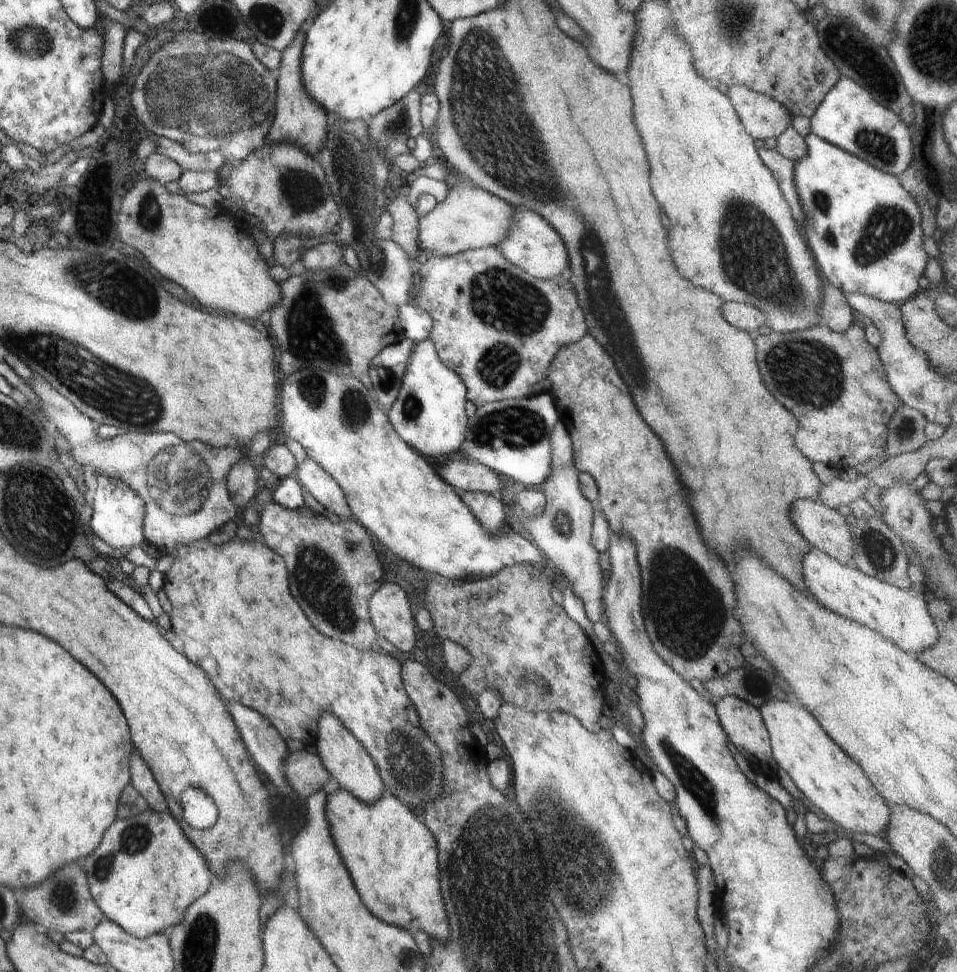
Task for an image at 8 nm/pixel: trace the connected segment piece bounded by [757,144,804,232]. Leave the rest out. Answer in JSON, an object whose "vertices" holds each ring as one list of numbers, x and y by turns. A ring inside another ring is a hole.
{"vertices":[[762,144,759,145,758,154,760,160,770,169,772,176,776,179,778,183,779,189,781,190,782,196,786,199,786,202,789,204,790,210,795,218,798,226,800,226,801,232,803,229,801,228,801,224,803,223,803,212,800,210,799,202,798,202,798,195,795,191,795,184,793,179,793,162,784,158,776,149,768,149,765,148]]}

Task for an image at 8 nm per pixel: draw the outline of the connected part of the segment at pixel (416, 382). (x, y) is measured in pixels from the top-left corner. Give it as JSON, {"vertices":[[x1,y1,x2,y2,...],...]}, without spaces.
{"vertices":[[428,336,414,344,401,389,386,412,389,421,400,438,416,452,430,458,456,455,467,429,465,384,439,359,432,338]]}

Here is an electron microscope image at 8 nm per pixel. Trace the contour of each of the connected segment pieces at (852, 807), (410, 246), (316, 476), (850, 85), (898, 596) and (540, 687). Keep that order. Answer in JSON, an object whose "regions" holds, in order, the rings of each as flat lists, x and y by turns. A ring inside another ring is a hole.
{"regions":[[[770,699,758,708,771,738,777,766,786,770,808,802,824,812,828,819,846,830,884,836,891,808,874,790,866,774,836,742,822,730,814,716,798,702]],[[404,195,392,196,387,204,387,210,393,218,391,239,412,258,415,264,414,260,420,252,418,244,420,216]],[[310,457,303,464,297,465,294,476,298,479,301,486,310,491,310,494,314,496,314,500,320,502,326,510,334,512,342,520,354,520,342,488]],[[842,77,818,105,811,116,811,132,896,178,915,160,909,126,848,77]],[[810,548,804,560,804,580,806,588,824,608,868,626,914,656,938,642,938,629,927,611,929,595,923,588,898,588,868,576,850,564,838,562,821,550]],[[528,563,514,564,510,568,504,568,502,572,498,572,498,576,492,576,490,580,462,580,462,582,454,582,454,580,446,580,442,576,432,576,430,582,428,582,428,588,426,588,425,605,424,608,433,617,433,624,435,632,438,636,444,639,451,640,460,647,464,647,472,656,470,666,464,669,464,672,459,674,459,681,473,698,476,700,481,692,484,690,496,690,499,692,504,702,512,703,518,708,527,709,533,713,539,713,545,710,546,712,565,712,575,716,586,730,596,733,598,730,602,730,600,726,600,710,596,708,598,700,600,700,600,694,596,688,605,688,605,682,607,681,607,675,602,670,601,663,602,658,597,652,595,644,589,639,589,636,581,630,579,624,574,622,567,614,562,606,557,605,552,601,550,596,550,588,554,585,554,582,548,575,542,574,538,568,530,566]]]}

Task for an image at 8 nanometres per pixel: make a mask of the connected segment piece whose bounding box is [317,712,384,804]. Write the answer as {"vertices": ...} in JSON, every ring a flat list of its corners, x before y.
{"vertices":[[326,712,326,716,320,716,318,720,317,755,329,774,338,780,338,784,352,792,358,800,372,804,382,796,384,786,374,761,363,746,358,746,358,740,338,722,338,718,330,716,330,712]]}

